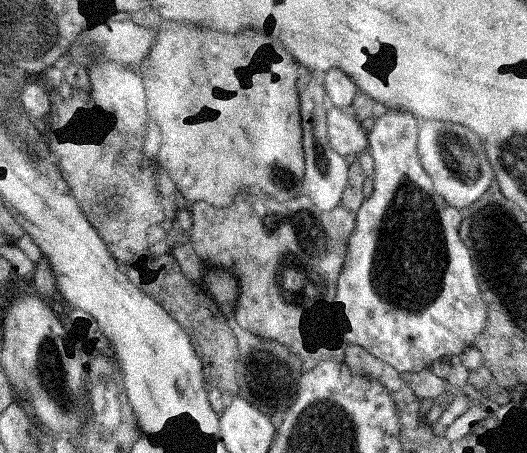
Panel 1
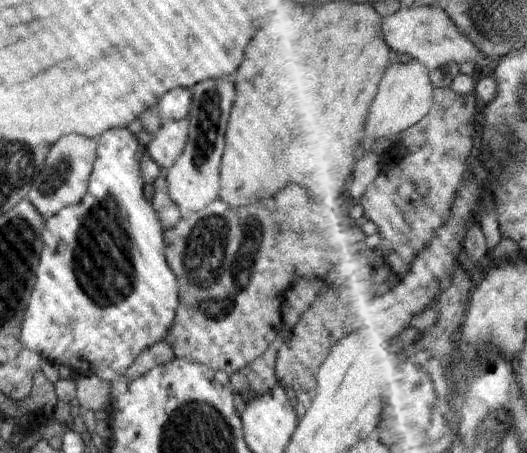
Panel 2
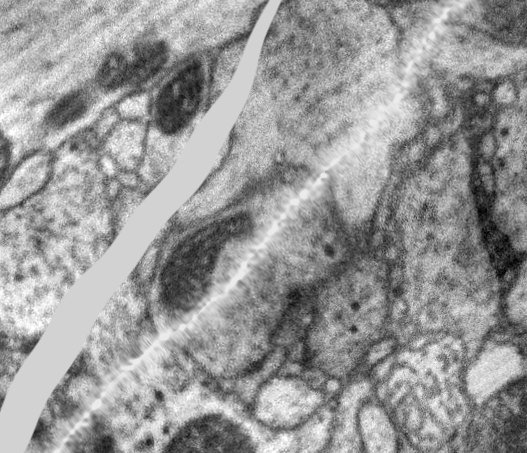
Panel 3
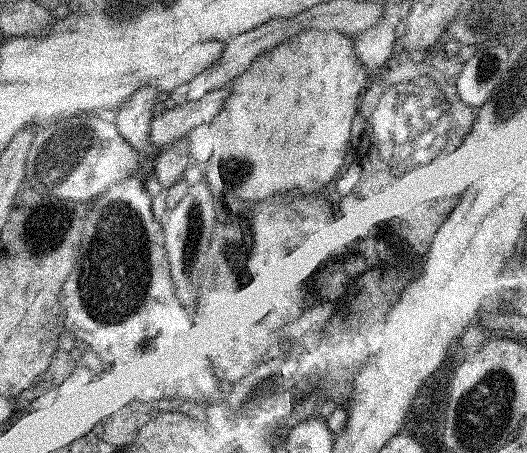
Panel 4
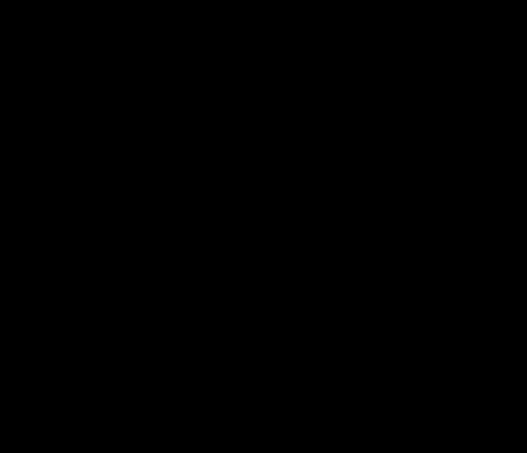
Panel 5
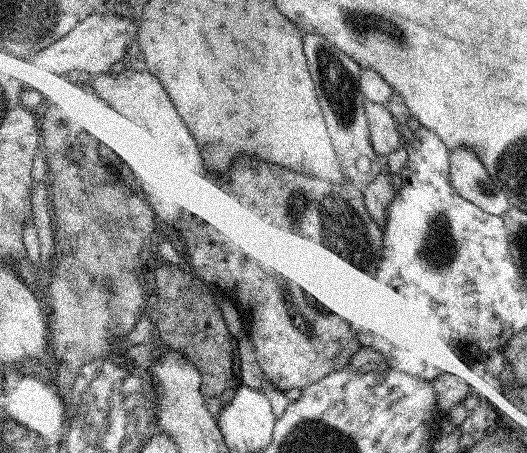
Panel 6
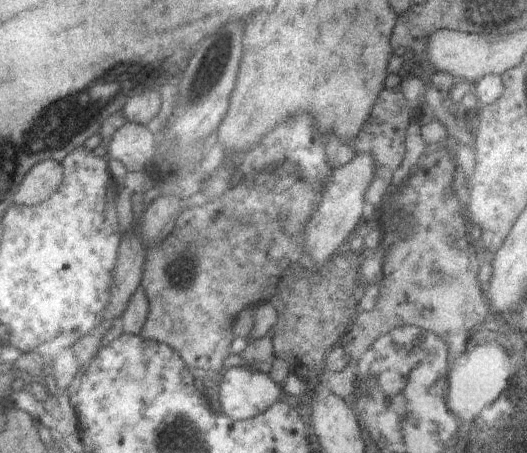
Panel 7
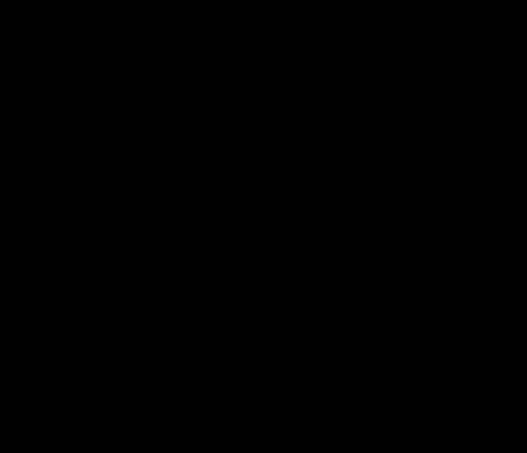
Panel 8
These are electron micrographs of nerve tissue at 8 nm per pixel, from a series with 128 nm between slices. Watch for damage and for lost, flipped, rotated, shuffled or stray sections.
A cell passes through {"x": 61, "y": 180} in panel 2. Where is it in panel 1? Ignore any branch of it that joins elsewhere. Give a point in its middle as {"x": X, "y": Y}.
{"x": 454, "y": 159}

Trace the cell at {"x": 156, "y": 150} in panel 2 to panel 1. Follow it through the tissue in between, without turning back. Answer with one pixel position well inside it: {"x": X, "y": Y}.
{"x": 343, "y": 134}

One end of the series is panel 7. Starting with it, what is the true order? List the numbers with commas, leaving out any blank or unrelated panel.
7, 3, 6, 2, 1, 4

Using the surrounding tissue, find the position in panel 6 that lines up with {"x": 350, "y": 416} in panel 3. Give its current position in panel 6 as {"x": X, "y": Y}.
{"x": 199, "y": 434}

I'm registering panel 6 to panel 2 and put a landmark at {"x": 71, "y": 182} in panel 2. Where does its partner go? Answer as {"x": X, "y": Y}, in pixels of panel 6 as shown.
{"x": 460, "y": 184}

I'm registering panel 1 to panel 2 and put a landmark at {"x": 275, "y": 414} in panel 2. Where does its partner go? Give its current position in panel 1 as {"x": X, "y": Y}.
{"x": 246, "y": 408}

